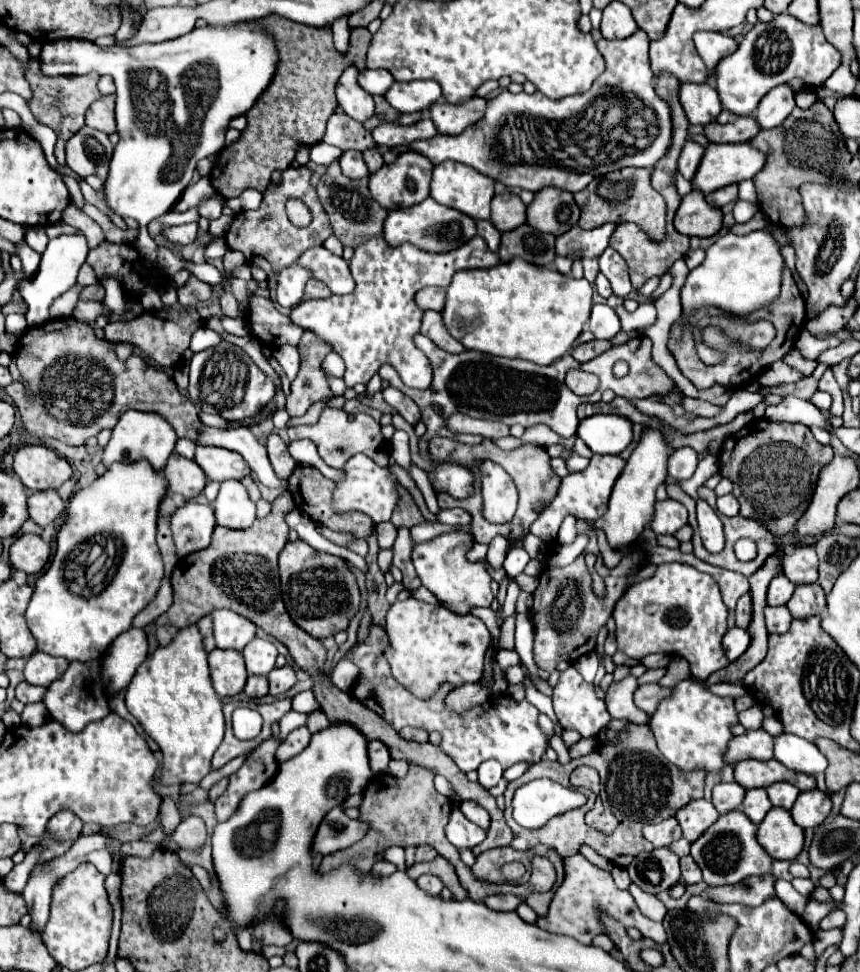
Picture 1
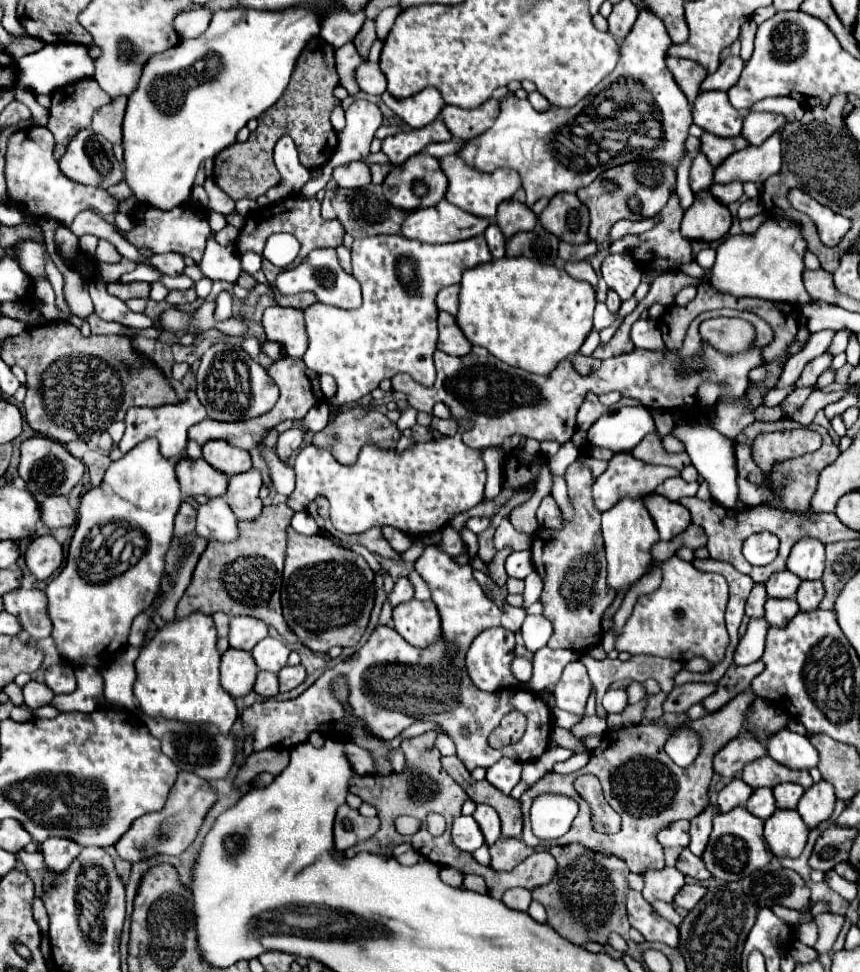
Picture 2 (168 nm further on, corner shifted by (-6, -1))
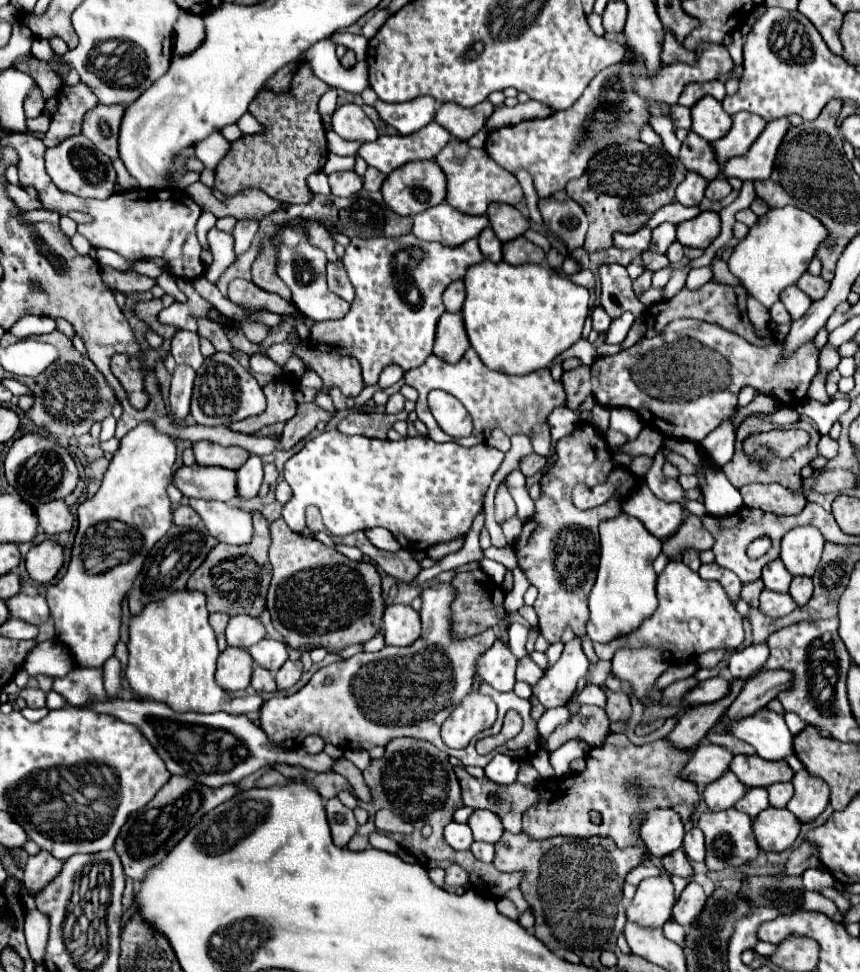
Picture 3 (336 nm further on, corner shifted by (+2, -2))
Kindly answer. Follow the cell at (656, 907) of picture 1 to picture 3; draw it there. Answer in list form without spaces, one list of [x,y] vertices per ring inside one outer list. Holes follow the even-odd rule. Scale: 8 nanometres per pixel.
[[[670,919],[670,921],[664,925],[664,937],[666,937],[666,939],[670,939],[670,941],[674,941],[674,943],[676,943],[676,945],[680,945],[680,947],[684,947],[684,943],[686,943],[684,927],[682,927],[682,925],[678,925],[674,919]]]

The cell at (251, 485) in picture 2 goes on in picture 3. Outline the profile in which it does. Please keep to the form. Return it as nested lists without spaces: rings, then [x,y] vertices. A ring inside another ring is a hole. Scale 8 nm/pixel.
[[[250,455],[250,459],[236,471],[238,473],[238,487],[240,499],[250,499],[258,495],[258,489],[262,485],[262,459],[258,455]]]

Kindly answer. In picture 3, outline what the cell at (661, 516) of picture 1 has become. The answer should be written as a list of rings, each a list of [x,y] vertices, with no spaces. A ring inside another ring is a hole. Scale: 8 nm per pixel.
[[[644,479],[636,483],[630,497],[624,501],[622,509],[624,513],[640,519],[642,525],[658,539],[676,533],[678,527],[682,525],[682,515],[684,515],[684,509],[680,507],[680,503],[660,501],[648,489]]]

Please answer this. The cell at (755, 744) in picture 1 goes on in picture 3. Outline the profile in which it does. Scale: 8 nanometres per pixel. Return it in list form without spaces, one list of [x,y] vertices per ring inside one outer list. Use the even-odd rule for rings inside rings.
[[[702,743],[692,751],[680,775],[686,781],[708,785],[716,781],[730,767],[730,761],[732,761],[732,753],[728,749],[712,743]]]

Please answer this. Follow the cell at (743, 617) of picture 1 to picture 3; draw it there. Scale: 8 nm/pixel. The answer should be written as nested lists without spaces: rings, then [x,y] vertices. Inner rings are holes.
[[[758,579],[758,581],[742,585],[742,593],[740,595],[742,595],[742,599],[746,603],[750,603],[752,607],[758,607],[758,597],[760,597],[762,589],[764,589],[764,583],[762,583],[762,579]]]

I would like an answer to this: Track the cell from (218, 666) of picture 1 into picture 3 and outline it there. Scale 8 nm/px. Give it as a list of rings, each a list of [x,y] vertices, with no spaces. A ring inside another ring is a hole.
[[[226,647],[224,653],[218,657],[216,667],[216,681],[226,691],[238,691],[246,689],[250,685],[252,677],[252,657],[246,649],[240,647]]]

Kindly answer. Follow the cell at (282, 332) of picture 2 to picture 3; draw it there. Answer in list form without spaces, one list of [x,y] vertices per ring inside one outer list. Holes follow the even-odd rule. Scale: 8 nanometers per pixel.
[[[286,339],[284,343],[278,343],[278,345],[268,347],[266,353],[268,353],[268,357],[270,357],[274,363],[278,363],[278,365],[282,367],[282,365],[288,361],[288,357],[294,355],[294,347],[300,345],[300,343],[302,343],[300,339]]]

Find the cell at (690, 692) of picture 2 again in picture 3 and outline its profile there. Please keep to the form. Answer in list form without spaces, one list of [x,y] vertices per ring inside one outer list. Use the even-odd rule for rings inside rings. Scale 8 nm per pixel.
[[[720,675],[712,677],[712,679],[706,679],[686,695],[686,701],[692,703],[692,705],[716,703],[716,701],[724,699],[730,693],[730,685],[732,683],[728,679],[724,679],[724,677],[720,677]]]

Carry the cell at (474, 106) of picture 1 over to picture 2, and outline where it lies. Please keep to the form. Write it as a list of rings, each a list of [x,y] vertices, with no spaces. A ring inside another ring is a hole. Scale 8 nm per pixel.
[[[490,98],[476,110],[460,110],[456,106],[444,106],[440,118],[446,124],[446,128],[452,132],[452,136],[462,140],[472,140],[494,124],[498,110],[500,110],[500,102]]]

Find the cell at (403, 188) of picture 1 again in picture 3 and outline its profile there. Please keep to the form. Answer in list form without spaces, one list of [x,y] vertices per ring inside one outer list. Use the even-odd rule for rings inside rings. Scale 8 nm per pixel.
[[[434,161],[406,163],[386,177],[382,185],[382,195],[388,207],[392,207],[392,211],[396,211],[398,215],[418,215],[434,205],[440,205],[446,199],[446,175]]]

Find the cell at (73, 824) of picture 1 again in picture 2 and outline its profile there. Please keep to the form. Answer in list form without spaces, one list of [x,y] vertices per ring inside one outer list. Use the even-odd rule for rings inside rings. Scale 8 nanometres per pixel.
[[[52,836],[42,842],[46,866],[56,872],[64,872],[72,864],[72,860],[80,854],[80,850],[82,850],[82,846],[70,838]]]

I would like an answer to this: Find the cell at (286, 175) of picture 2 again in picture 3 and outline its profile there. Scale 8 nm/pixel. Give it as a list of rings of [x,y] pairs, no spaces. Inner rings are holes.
[[[318,171],[318,173],[310,175],[307,179],[307,184],[313,193],[322,193],[322,195],[331,194],[328,177],[322,171]]]

